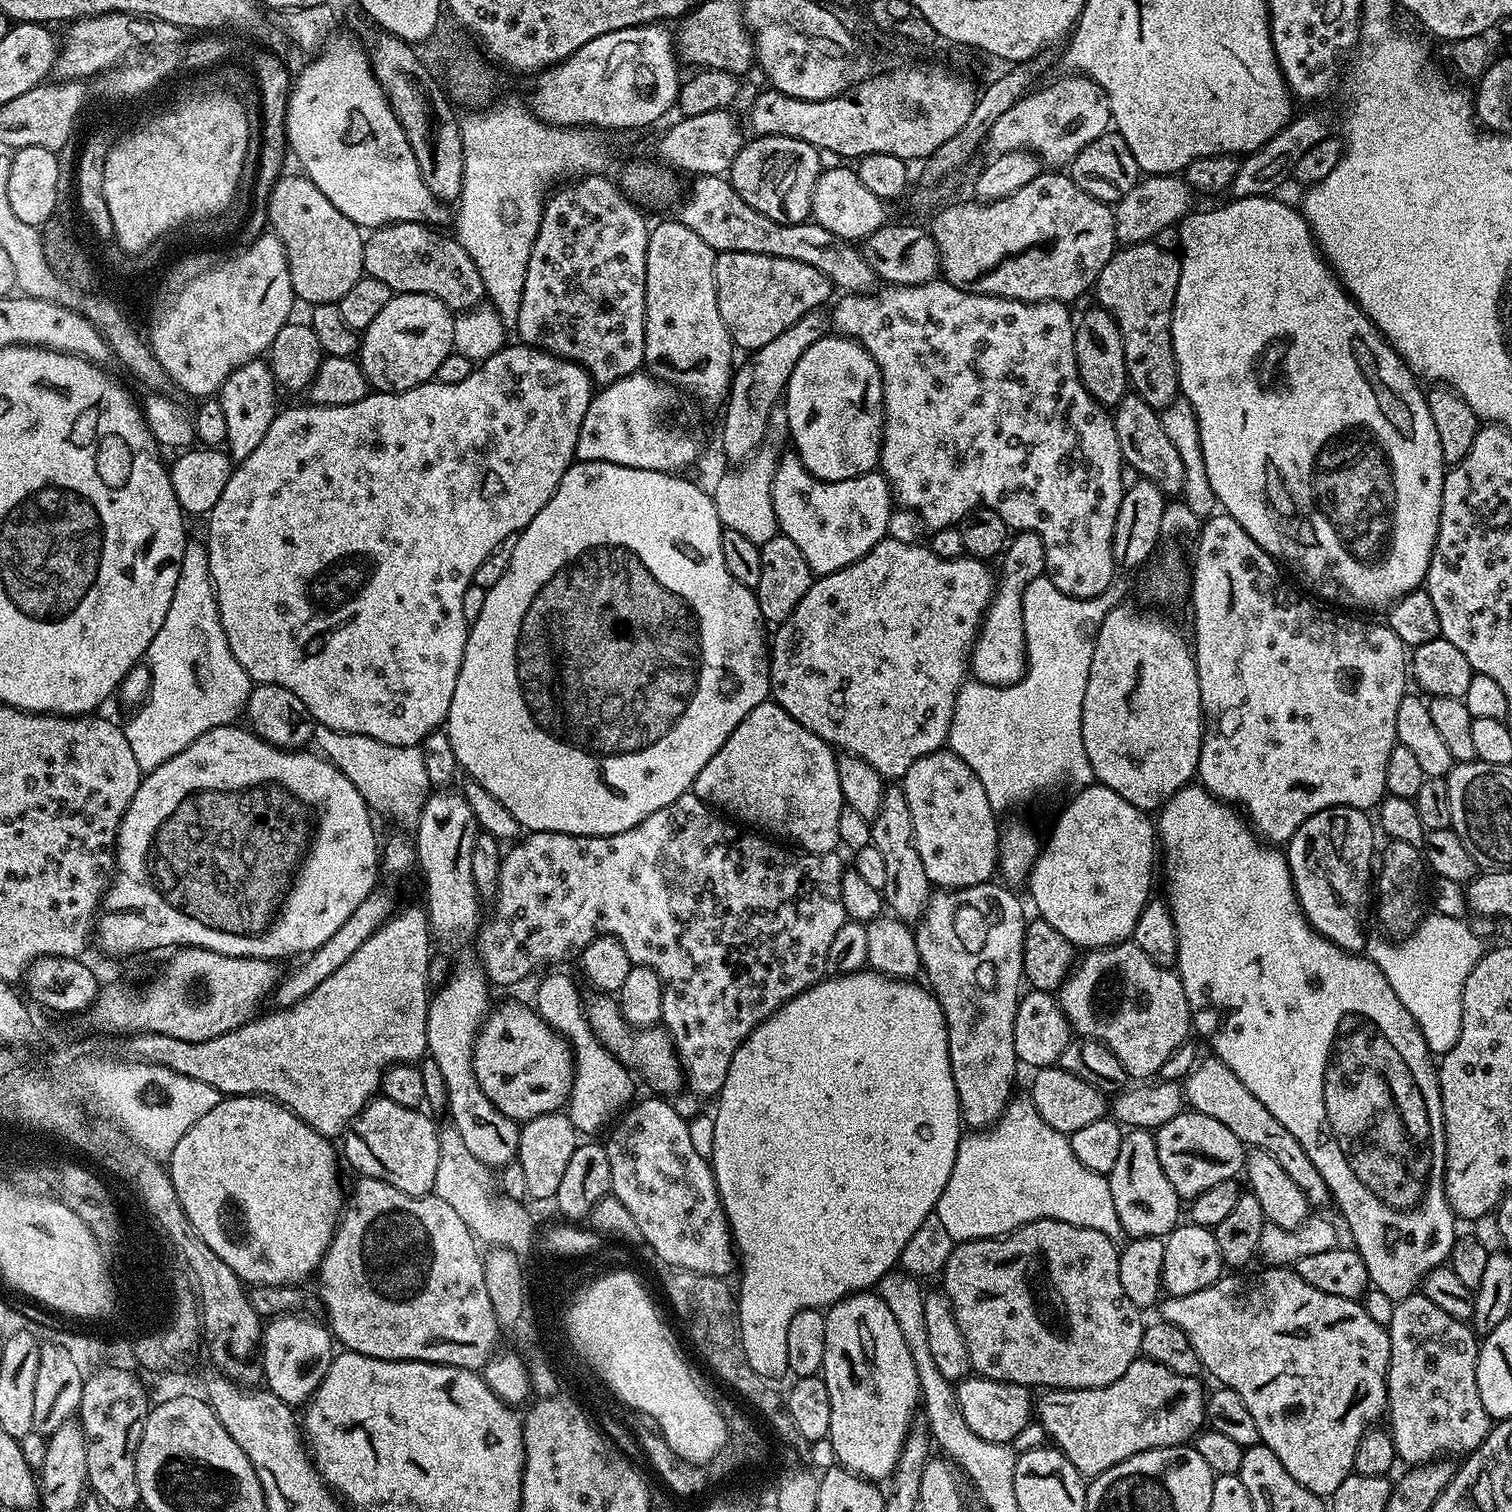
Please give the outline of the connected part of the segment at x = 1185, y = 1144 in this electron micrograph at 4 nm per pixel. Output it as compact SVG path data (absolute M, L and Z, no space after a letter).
M1191 1110L1179 1112L1174 1119L1159 1128L1155 1133L1155 1138L1158 1162L1162 1162L1162 1170L1166 1174L1166 1178L1170 1178L1174 1190L1181 1198L1196 1197L1212 1186L1217 1186L1218 1182L1222 1182L1224 1179L1241 1175L1246 1146L1241 1140L1234 1138L1234 1134L1230 1134L1230 1130L1226 1130L1226 1126L1222 1126L1222 1122L1214 1122L1214 1118L1210 1118L1206 1114L1198 1114Z

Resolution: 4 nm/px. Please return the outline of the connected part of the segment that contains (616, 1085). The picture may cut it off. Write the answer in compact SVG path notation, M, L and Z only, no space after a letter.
M560 972L546 977L536 988L536 1001L534 1001L536 1013L559 1036L564 1037L569 1048L572 1049L574 1071L572 1088L568 1092L566 1113L577 1133L584 1135L585 1132L586 1135L592 1136L595 1132L602 1131L604 1127L607 1129L633 1103L632 1077L634 1076L595 1036L587 1020L585 1005L585 997L580 997L575 982Z

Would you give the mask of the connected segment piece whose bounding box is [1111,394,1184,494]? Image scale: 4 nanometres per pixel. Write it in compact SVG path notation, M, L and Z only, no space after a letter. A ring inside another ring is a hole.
M1129 394L1116 403L1111 418L1118 434L1121 461L1129 469L1132 467L1137 477L1154 482L1161 492L1179 494L1184 481L1184 467L1178 458L1178 450L1174 450L1170 438L1166 438L1166 433L1162 431L1159 411L1149 406L1140 396Z

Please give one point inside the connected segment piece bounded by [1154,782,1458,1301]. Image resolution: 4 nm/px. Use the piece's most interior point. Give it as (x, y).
(1296, 1017)

